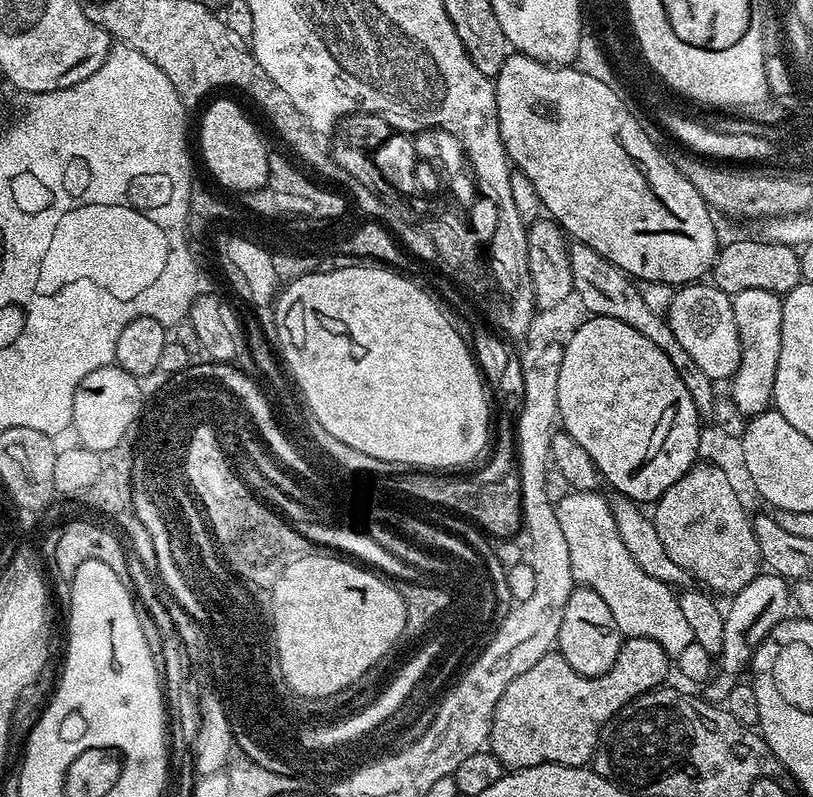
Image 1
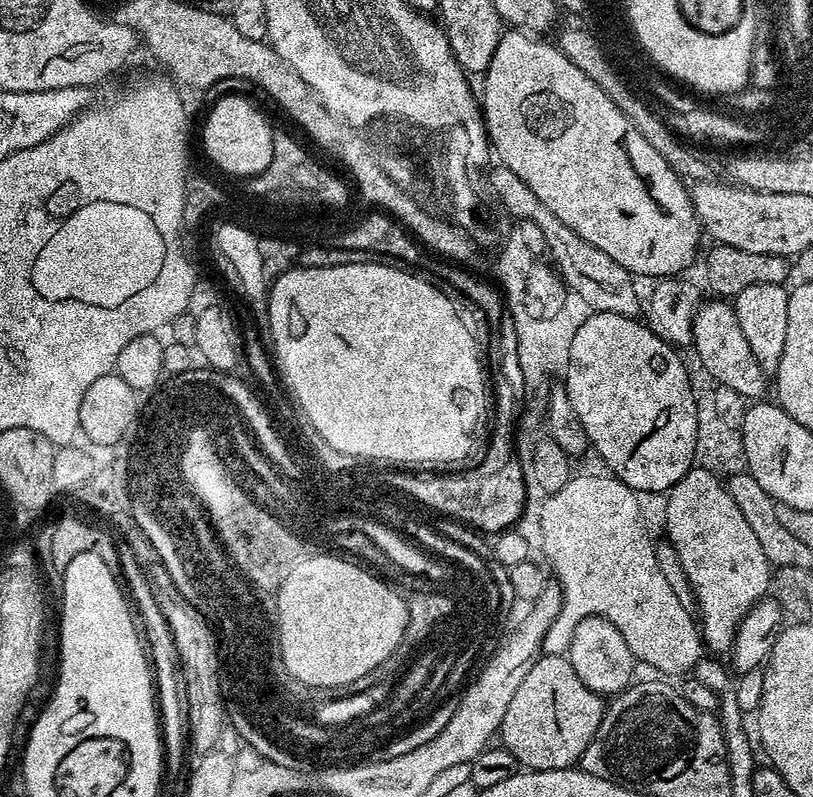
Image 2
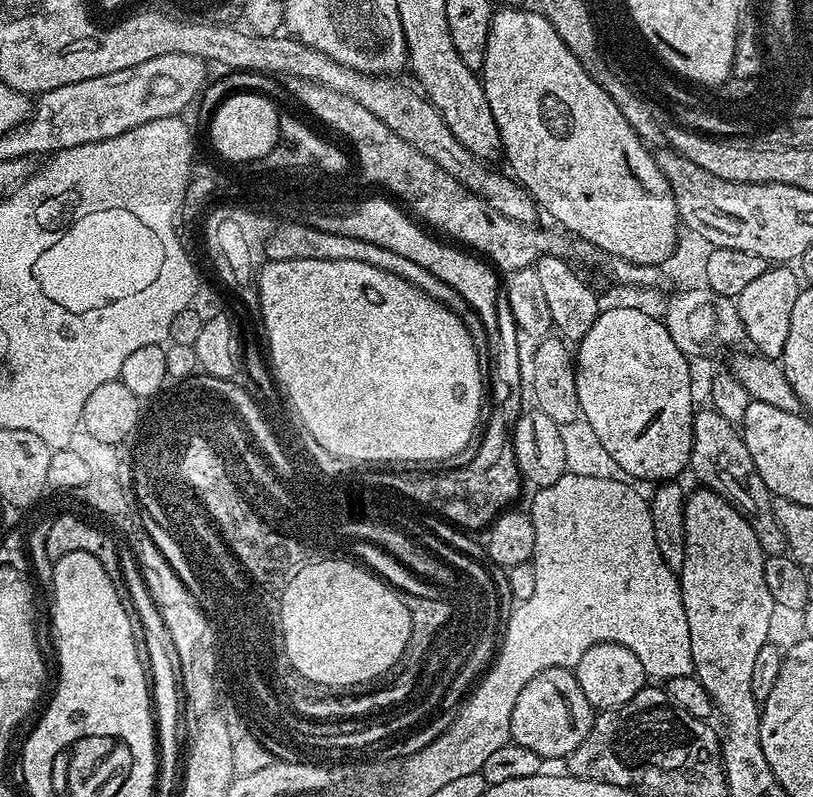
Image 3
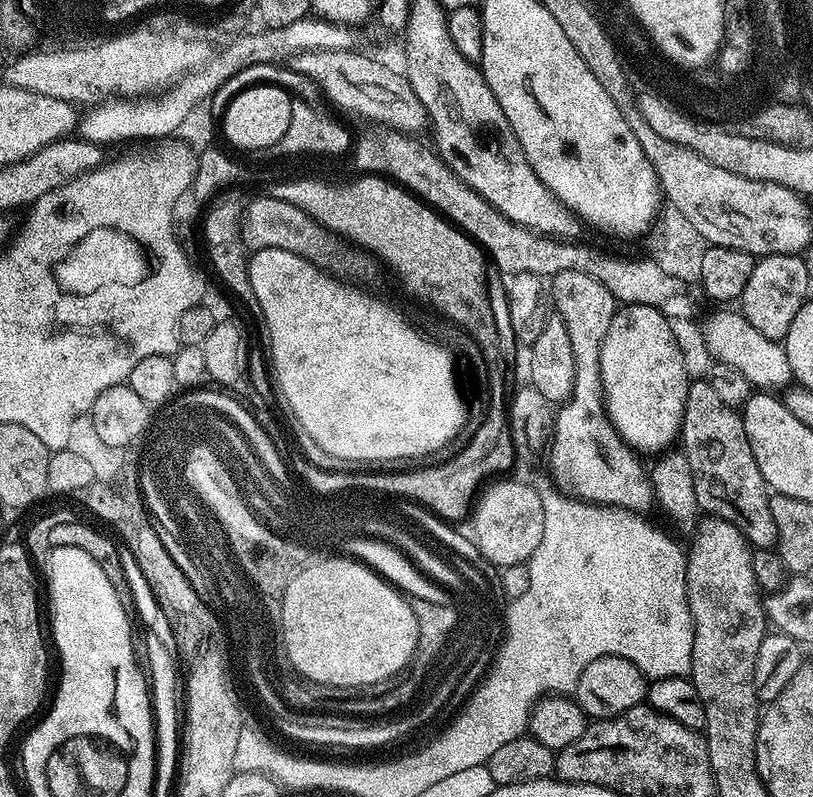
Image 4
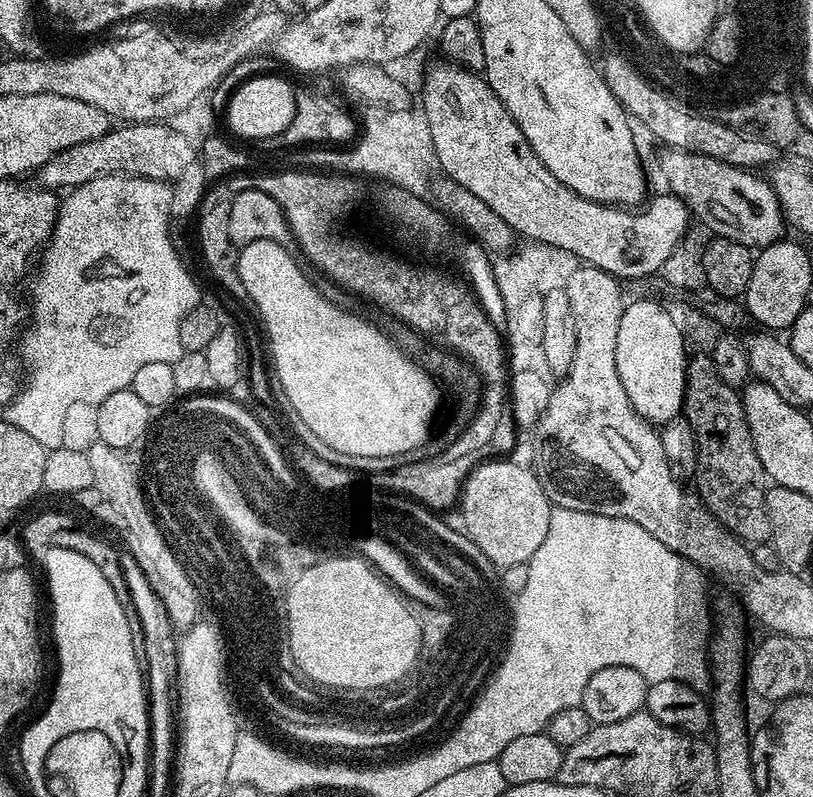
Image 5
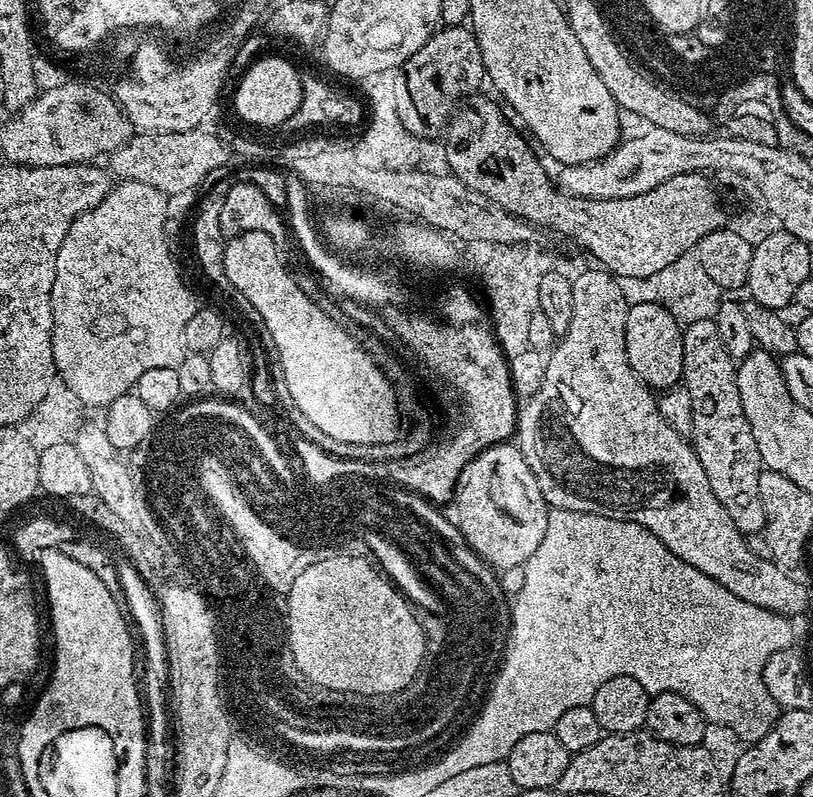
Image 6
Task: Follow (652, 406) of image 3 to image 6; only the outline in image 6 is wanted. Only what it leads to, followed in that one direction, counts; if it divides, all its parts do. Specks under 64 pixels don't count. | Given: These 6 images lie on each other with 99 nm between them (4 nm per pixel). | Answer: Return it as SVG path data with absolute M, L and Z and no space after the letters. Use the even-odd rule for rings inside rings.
M647 302L628 309L626 358L643 384L653 390L675 388L684 375L682 366L682 325L660 304Z

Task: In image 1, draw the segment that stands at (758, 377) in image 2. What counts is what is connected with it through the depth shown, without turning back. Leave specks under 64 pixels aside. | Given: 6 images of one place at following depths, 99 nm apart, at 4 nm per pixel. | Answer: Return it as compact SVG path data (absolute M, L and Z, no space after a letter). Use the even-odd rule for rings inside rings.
M693 282L677 287L672 293L666 319L670 330L674 330L674 338L678 338L679 344L713 382L731 381L740 361L740 339L738 326L734 326L729 293L718 290L711 282Z

